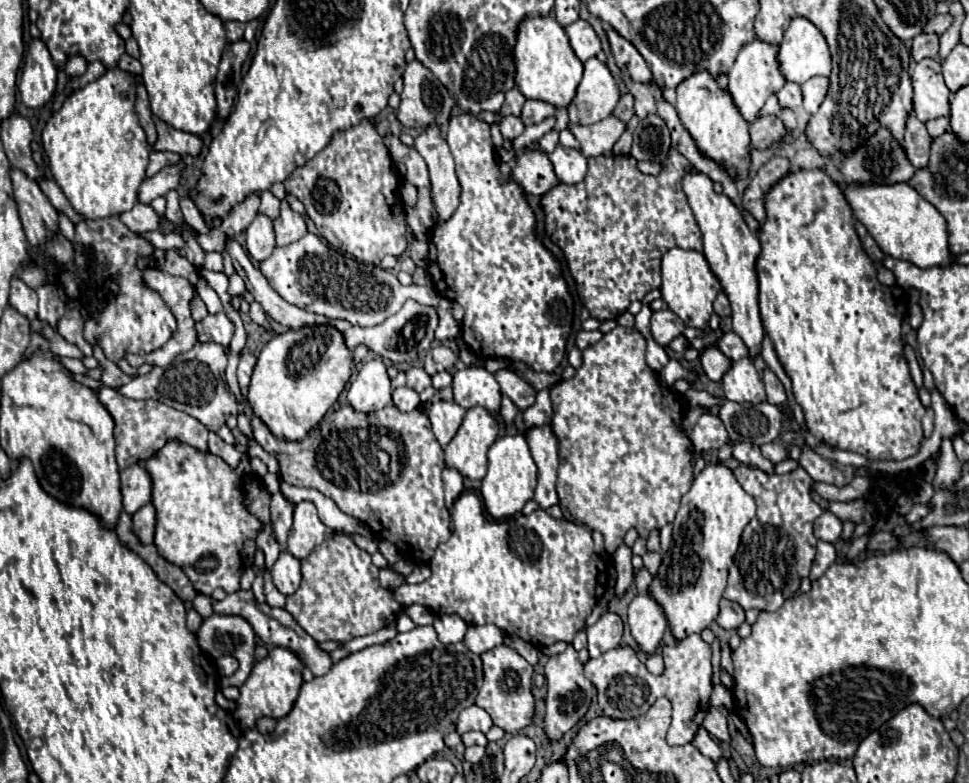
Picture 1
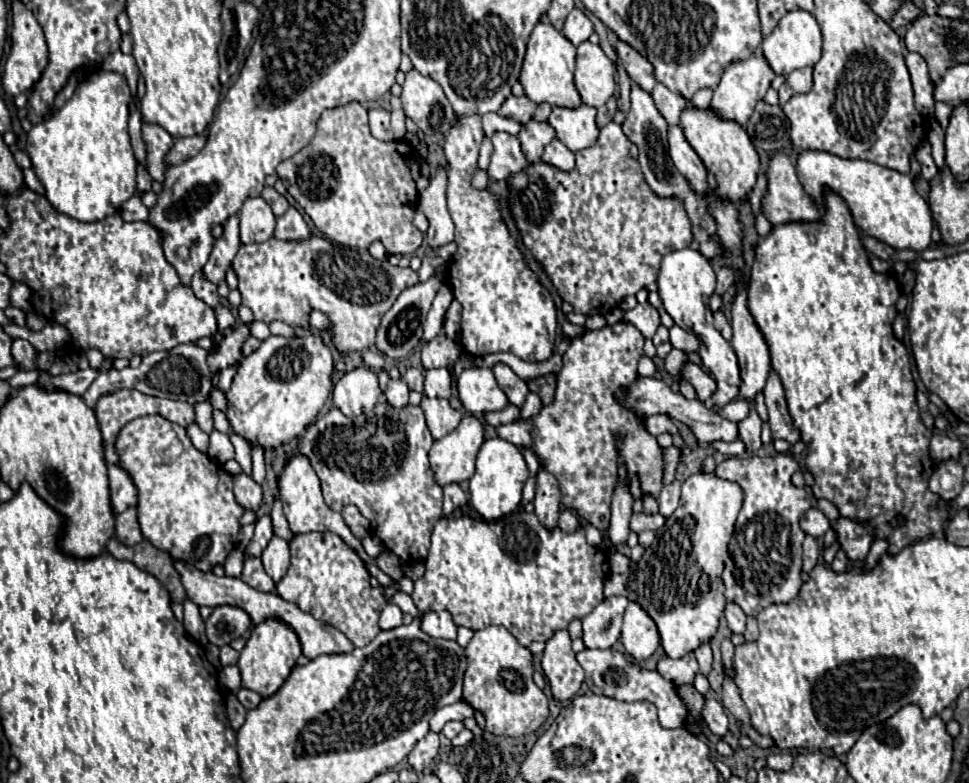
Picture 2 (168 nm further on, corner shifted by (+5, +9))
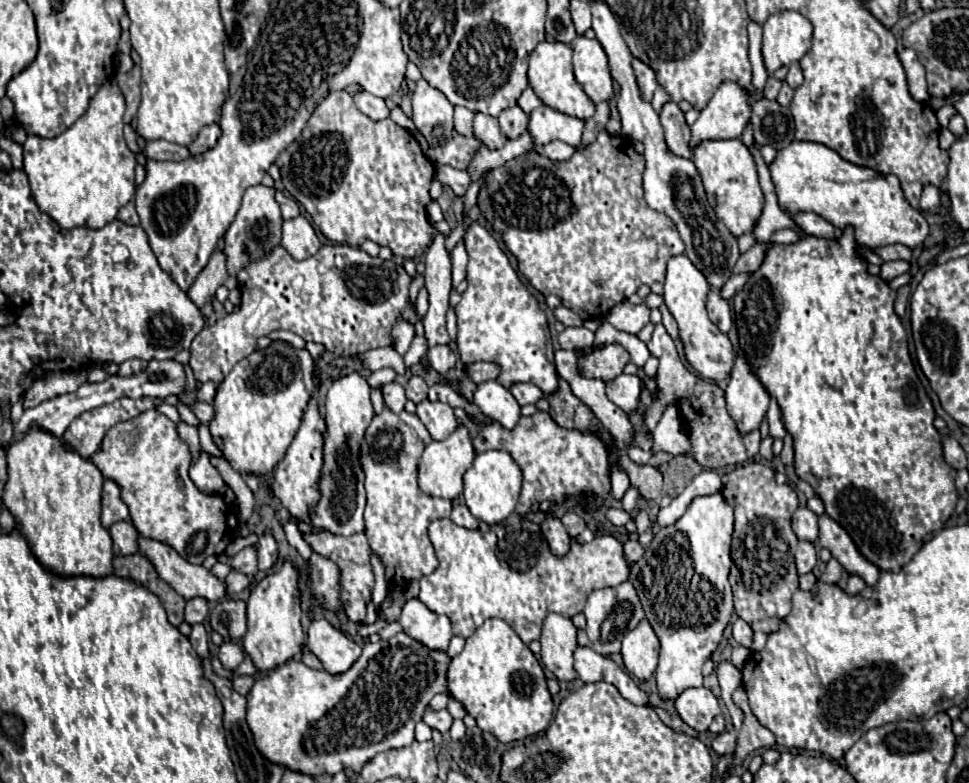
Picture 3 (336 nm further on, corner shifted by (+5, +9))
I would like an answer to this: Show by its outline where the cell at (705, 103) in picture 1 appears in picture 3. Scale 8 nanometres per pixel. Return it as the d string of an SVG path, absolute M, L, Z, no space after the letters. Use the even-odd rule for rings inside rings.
M740 138L728 140L702 140L694 148L692 162L696 164L710 206L716 210L716 216L726 224L726 228L740 236L744 232L752 232L754 224L758 222L764 206L764 194L760 190L756 162L750 148Z

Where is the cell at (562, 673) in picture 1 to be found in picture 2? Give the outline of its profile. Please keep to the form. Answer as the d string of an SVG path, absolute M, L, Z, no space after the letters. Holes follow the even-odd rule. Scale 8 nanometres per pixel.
M556 630L556 634L546 642L542 670L556 700L570 700L578 694L580 684L584 682L584 670L574 658L568 630Z

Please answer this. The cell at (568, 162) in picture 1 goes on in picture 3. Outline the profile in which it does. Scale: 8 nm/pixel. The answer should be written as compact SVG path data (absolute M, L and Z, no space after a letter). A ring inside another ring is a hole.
M554 140L554 142L546 144L546 146L542 146L542 148L540 148L540 154L546 156L546 158L550 158L550 160L554 160L554 162L564 162L564 160L570 160L570 158L572 158L574 150L576 150L576 148L568 146L566 142Z

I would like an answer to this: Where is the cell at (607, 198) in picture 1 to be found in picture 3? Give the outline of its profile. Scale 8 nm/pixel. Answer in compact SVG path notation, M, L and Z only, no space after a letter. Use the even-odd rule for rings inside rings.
M602 130L590 146L578 148L568 162L552 162L530 152L494 168L480 190L478 206L494 230L502 234L508 250L516 256L518 270L538 292L544 296L560 296L562 304L580 314L582 320L604 318L642 284L650 286L662 282L668 258L684 252L684 242L676 224L644 202L642 172L644 158L632 144L626 138Z

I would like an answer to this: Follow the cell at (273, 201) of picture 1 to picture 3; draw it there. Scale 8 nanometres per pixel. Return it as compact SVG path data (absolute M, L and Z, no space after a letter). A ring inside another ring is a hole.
M276 192L276 202L280 204L280 210L282 210L282 218L284 220L298 216L298 202L294 198L288 198L282 192Z

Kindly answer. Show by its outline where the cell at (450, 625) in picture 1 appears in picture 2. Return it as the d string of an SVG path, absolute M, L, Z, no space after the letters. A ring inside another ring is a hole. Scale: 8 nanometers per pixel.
M426 612L420 614L420 628L432 638L456 640L456 624L450 612Z

